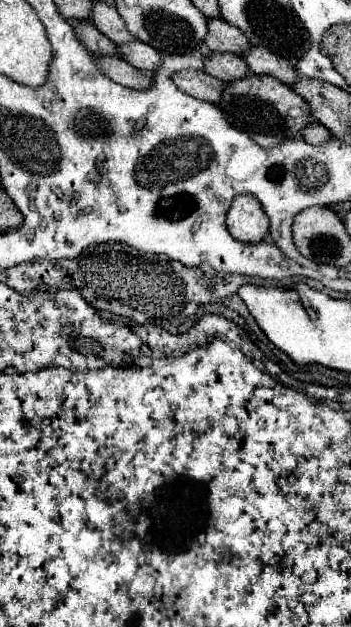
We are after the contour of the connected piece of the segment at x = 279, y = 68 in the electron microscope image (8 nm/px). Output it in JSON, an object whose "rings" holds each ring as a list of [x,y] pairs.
{"rings":[[[255,45],[249,47],[249,51],[243,55],[243,59],[247,61],[247,67],[251,73],[273,75],[279,81],[283,81],[285,85],[293,85],[297,81],[295,67],[287,59],[273,55],[271,51],[265,51],[265,47],[255,47]]]}

